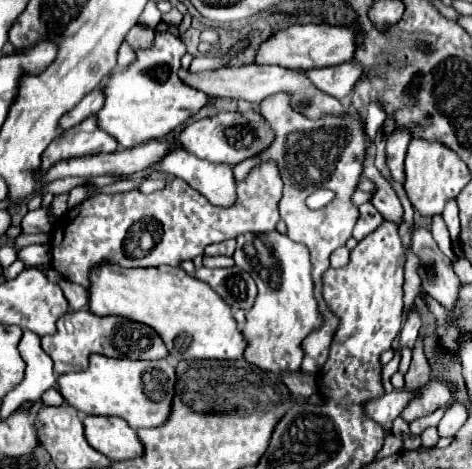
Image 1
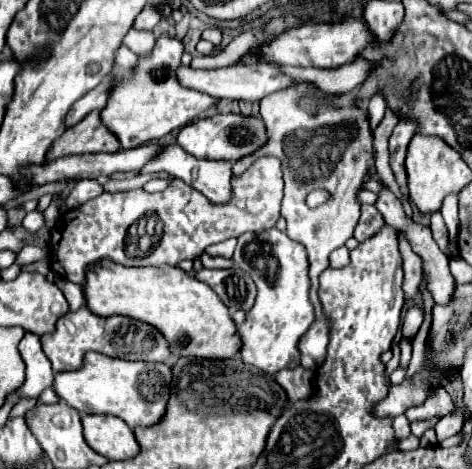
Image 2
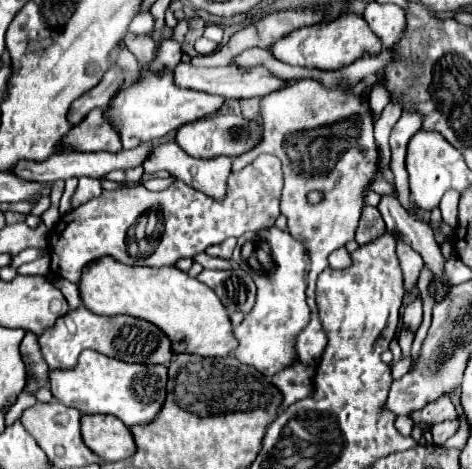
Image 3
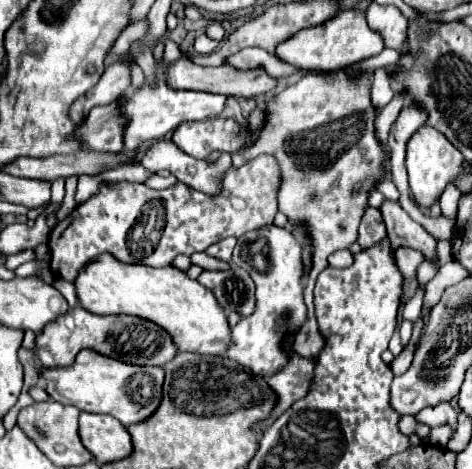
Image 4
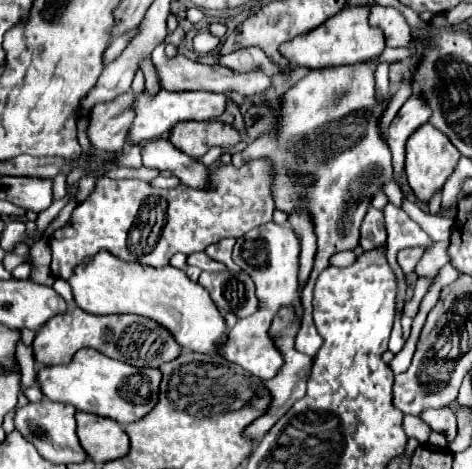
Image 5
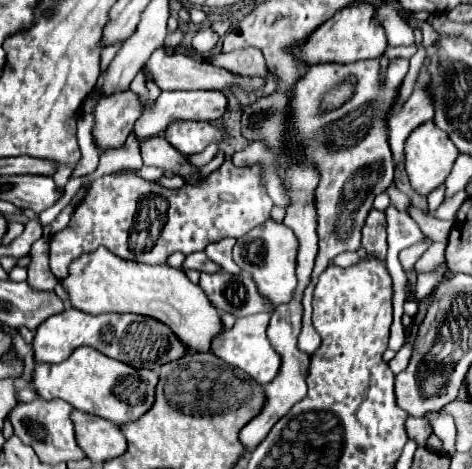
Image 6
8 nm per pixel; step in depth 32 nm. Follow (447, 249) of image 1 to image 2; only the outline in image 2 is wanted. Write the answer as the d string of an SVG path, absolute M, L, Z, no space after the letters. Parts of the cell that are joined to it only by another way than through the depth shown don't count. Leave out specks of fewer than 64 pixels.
M435 212L431 214L430 229L432 231L433 238L438 244L439 248L445 254L449 254L447 251L447 247L449 244L449 234L440 212Z

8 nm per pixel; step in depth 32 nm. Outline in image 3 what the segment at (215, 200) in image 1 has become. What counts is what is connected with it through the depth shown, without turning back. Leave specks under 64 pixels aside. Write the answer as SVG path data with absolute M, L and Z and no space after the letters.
M168 142L168 144L160 144L152 150L152 154L146 158L144 162L144 174L154 174L154 172L168 172L170 176L182 180L184 184L204 192L206 196L212 196L214 200L222 200L224 192L226 192L226 184L228 184L228 176L232 172L232 160L228 156L220 156L214 160L198 160L188 156L176 142Z

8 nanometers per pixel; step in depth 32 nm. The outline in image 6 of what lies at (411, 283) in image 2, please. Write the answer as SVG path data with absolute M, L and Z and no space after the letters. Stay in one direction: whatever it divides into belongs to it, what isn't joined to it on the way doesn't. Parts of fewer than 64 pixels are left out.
M428 240L428 242L422 242L422 244L416 244L416 246L410 246L410 248L404 248L404 250L400 252L400 256L398 256L402 268L404 268L406 272L410 272L410 270L414 268L416 260L428 250L428 246L430 246L430 240Z

